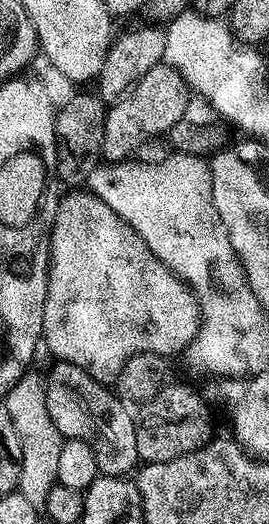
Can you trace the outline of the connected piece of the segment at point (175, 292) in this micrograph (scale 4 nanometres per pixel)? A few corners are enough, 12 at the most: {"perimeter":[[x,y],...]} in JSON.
{"perimeter":[[91,192],[49,232],[44,345],[116,383],[198,295]]}

